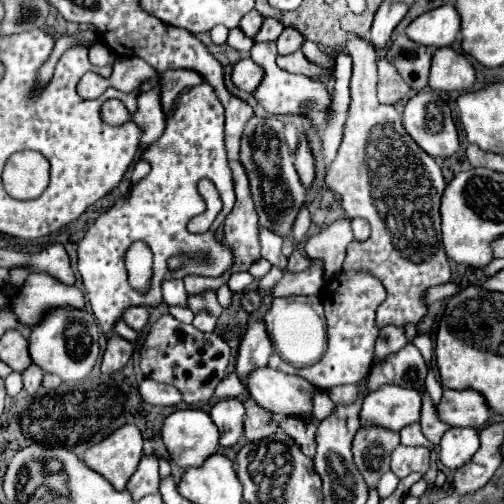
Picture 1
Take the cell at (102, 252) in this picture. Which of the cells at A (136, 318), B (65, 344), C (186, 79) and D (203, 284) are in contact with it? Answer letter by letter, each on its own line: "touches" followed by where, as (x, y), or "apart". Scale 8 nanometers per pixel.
A: touches (133, 306)
B: touches (95, 317)
C: touches (182, 92)
D: touches (205, 276)

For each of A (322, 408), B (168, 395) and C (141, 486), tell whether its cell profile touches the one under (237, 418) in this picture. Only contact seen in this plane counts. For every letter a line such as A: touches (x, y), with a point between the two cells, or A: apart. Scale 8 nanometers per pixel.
A: apart
B: apart
C: apart

